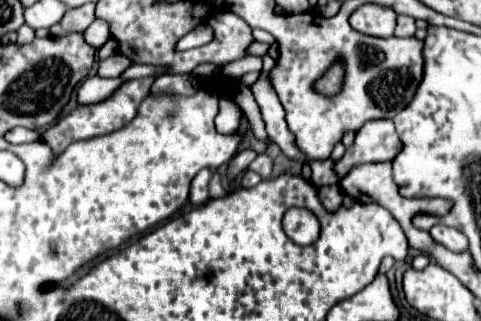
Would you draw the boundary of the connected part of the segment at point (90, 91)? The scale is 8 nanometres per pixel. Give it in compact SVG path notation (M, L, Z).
M88 77L78 89L78 103L90 105L98 101L106 101L114 91L124 83L124 79L104 79L104 77Z

